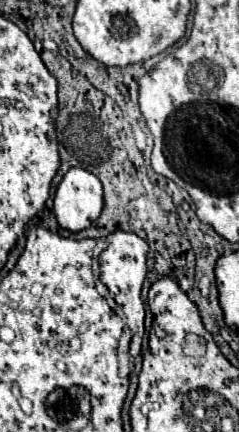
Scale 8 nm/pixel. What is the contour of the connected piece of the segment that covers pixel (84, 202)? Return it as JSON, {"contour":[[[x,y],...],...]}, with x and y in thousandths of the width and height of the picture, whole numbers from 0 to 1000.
{"contour":[[[293,391],[226,451],[226,493],[251,525],[285,535],[368,530],[427,493],[435,447],[410,410],[360,391]]]}

